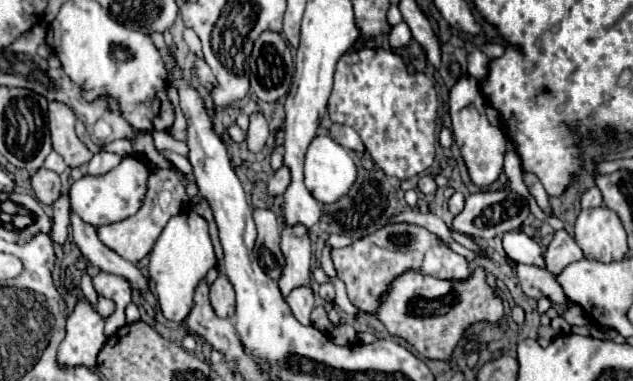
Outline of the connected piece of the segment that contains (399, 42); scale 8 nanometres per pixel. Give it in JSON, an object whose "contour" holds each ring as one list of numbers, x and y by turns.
{"contour":[[405,22,393,26,393,30,389,32,389,46,391,48,401,48,401,46,409,44,409,40,411,40,411,30]]}

